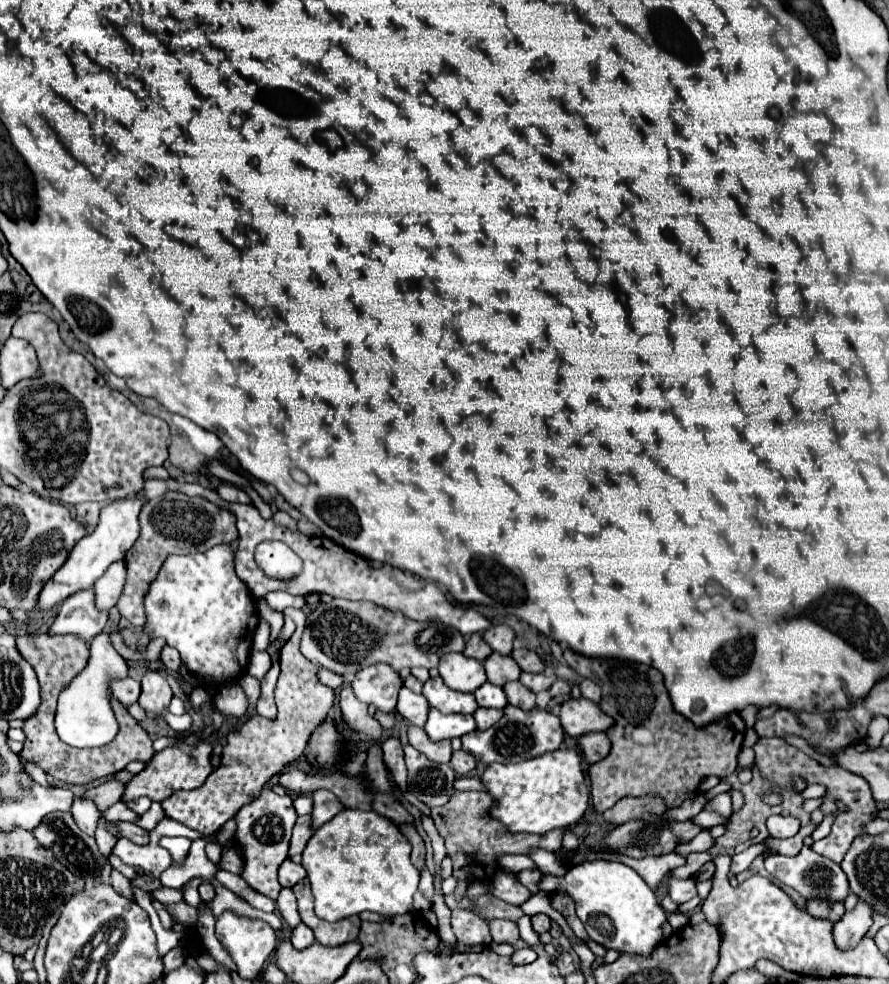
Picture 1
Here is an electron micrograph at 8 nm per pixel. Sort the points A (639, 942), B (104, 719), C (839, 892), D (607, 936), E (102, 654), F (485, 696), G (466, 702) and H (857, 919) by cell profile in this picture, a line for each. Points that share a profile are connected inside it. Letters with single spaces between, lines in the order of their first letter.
A D
B E
C
F
G
H

